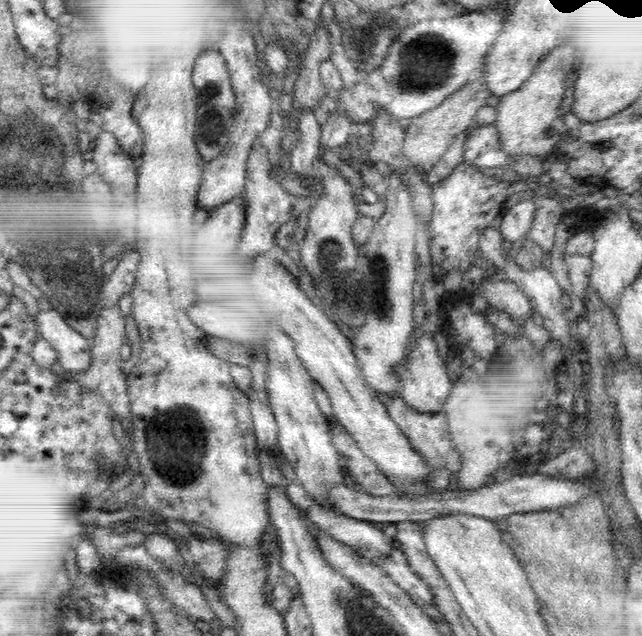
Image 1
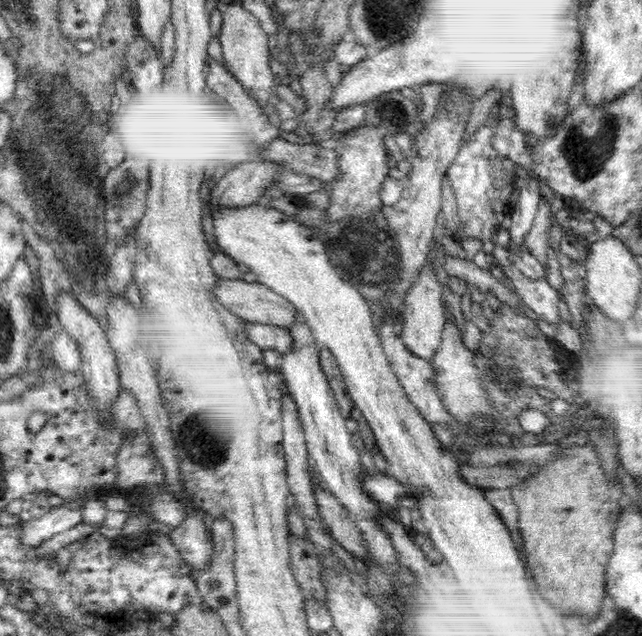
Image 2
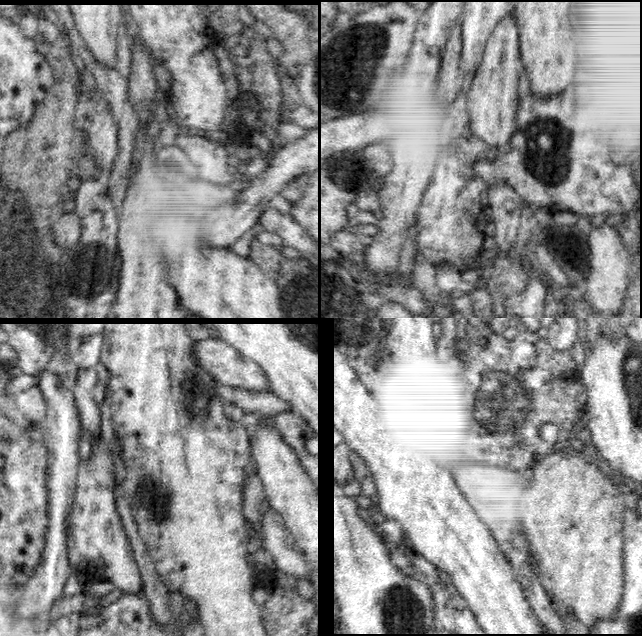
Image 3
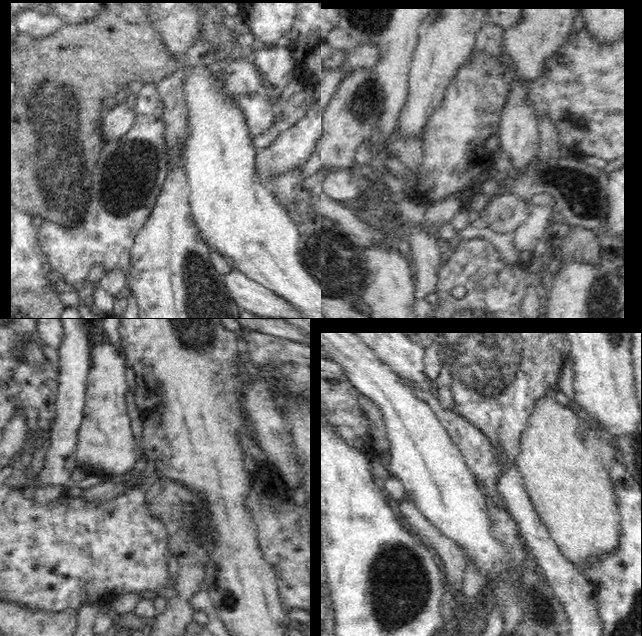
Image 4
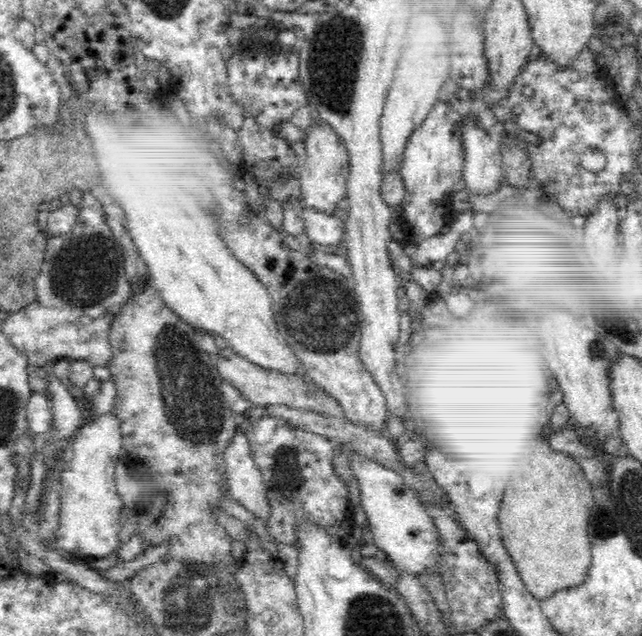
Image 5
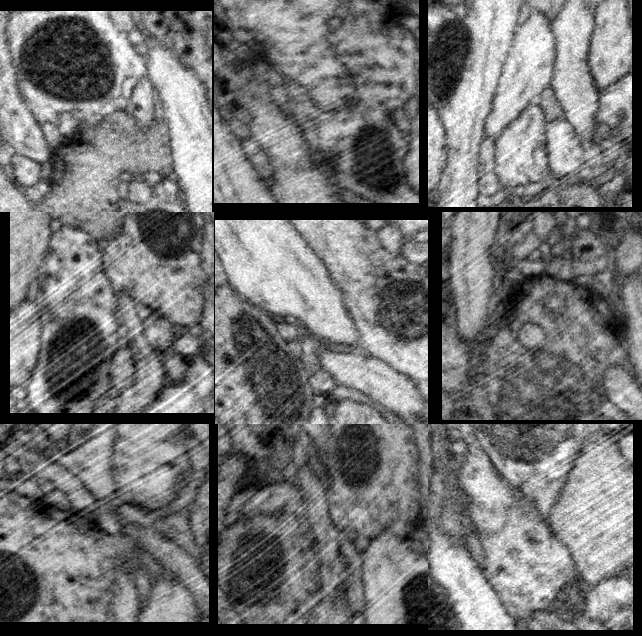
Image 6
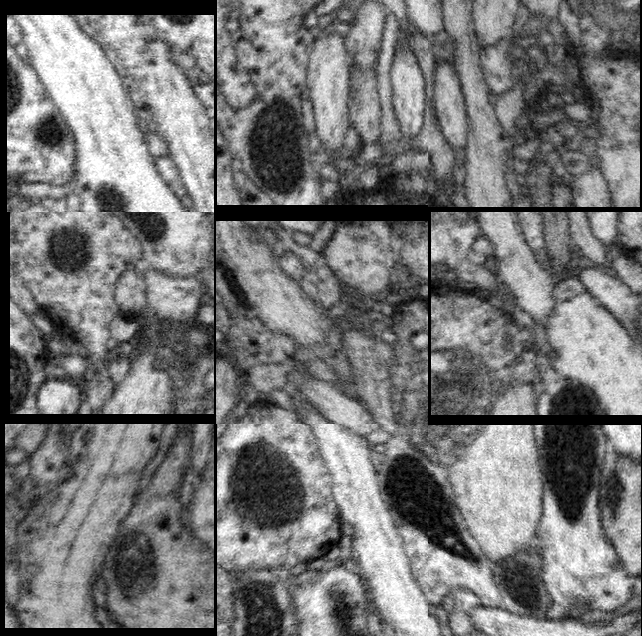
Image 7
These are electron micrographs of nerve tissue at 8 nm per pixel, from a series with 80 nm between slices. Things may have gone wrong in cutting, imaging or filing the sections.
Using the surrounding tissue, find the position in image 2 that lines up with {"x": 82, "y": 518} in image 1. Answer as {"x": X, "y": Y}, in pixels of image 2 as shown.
{"x": 108, "y": 502}

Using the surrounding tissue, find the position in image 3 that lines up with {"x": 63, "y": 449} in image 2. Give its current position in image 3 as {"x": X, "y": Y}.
{"x": 26, "y": 505}

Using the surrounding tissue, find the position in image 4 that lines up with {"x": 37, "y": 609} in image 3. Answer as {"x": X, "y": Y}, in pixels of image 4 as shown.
{"x": 37, "y": 497}

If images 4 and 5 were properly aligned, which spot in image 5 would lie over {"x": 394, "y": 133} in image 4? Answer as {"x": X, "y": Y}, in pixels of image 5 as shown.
{"x": 370, "y": 191}

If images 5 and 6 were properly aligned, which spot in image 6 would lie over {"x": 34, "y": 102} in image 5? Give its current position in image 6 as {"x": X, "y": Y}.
{"x": 126, "y": 82}

